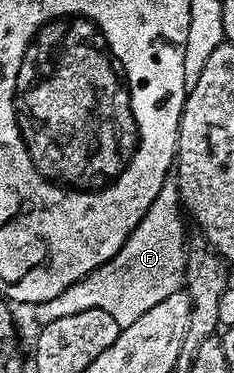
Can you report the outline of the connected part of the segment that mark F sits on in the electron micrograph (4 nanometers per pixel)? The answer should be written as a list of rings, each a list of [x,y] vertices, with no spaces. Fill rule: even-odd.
[[[167,178],[160,186],[160,194],[156,194],[152,206],[148,206],[144,218],[140,218],[137,226],[130,231],[130,236],[124,242],[124,246],[120,246],[120,250],[107,264],[100,265],[94,272],[88,273],[83,280],[78,280],[72,286],[68,286],[64,294],[48,302],[33,305],[35,325],[51,324],[56,322],[56,318],[68,318],[68,314],[80,314],[80,310],[104,310],[104,314],[112,314],[112,318],[116,318],[119,329],[124,329],[132,322],[136,322],[136,318],[152,310],[152,306],[157,306],[159,302],[164,302],[164,298],[179,292],[186,278],[186,253],[188,251],[187,245],[182,245],[183,208],[182,196],[178,193],[177,179]]]

